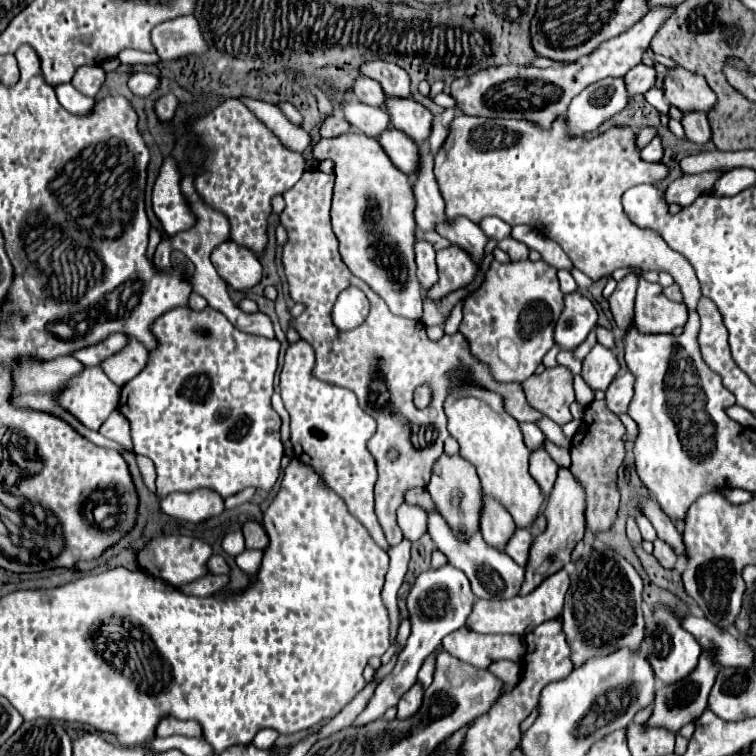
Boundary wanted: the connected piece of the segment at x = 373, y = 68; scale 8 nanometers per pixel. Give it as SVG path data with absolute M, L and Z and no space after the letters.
M384 59L364 61L360 65L360 73L378 81L386 95L410 97L410 77L396 63L390 63L390 61L384 61Z

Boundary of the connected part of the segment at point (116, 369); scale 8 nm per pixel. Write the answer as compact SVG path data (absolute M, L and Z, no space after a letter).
M128 335L126 347L120 349L118 353L110 355L108 359L104 359L100 363L100 367L104 369L104 373L108 375L110 381L114 381L116 385L124 385L124 383L128 383L128 379L132 379L140 373L140 369L144 367L146 361L148 361L148 349L136 337Z

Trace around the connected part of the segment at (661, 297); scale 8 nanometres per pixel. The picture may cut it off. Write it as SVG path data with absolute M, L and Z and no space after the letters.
M644 277L638 279L634 323L640 333L670 333L672 329L684 325L684 313L684 303L669 300L660 285L648 283Z

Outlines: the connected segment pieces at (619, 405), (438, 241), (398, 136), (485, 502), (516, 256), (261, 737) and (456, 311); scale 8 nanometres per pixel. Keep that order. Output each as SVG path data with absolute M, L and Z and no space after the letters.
M622 369L614 381L610 383L610 387L606 389L606 403L608 409L616 415L626 413L628 411L628 403L632 399L632 391L634 391L634 375L628 369Z
M416 229L416 239L418 239L418 241L428 241L436 251L450 245L448 239L440 237L436 231L420 231L420 229Z
M390 127L388 131L382 131L378 137L380 147L384 149L384 153L390 157L390 161L404 171L406 175L414 177L416 173L416 143L404 135L402 131L396 131L394 127Z
M482 493L480 531L482 531L484 541L492 547L504 549L504 543L506 543L508 535L512 535L514 529L516 529L516 525L512 523L512 517L502 507L502 503L498 503L494 497Z
M512 237L498 241L498 247L500 247L504 253L508 253L508 257L510 257L512 261L522 261L522 259L528 257L528 247L526 247L524 243L512 239Z
M262 729L262 731L254 737L252 743L254 743L258 749L272 749L276 737L278 737L276 731L272 731L272 729Z
M461 299L453 308L449 318L444 324L444 333L452 335L458 331L459 325L463 318L462 305L464 299Z

